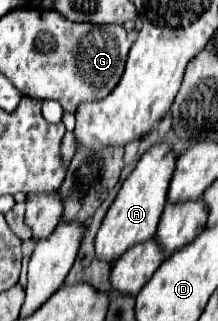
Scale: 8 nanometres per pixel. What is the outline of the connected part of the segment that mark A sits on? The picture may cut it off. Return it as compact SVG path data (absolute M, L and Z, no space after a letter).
M157 144L141 156L135 170L127 176L121 190L117 192L113 204L109 206L109 210L97 230L95 254L99 260L115 262L137 242L151 240L155 236L165 200L167 200L165 196L167 196L167 186L169 186L173 168L175 168L175 156L167 144Z

